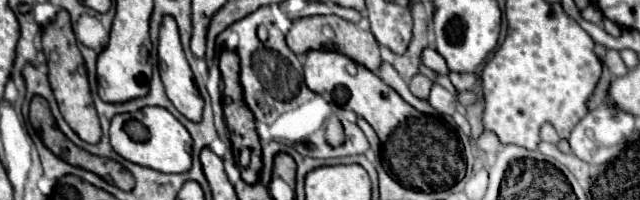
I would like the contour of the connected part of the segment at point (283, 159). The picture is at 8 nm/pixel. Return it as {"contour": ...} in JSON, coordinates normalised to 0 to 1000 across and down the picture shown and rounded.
{"contour":[[[433,765],[427,805],[427,865],[461,865],[461,805],[448,765]]]}

